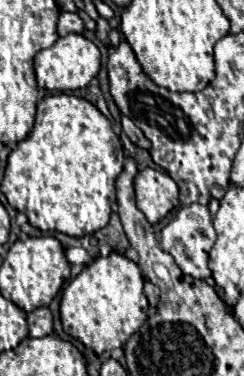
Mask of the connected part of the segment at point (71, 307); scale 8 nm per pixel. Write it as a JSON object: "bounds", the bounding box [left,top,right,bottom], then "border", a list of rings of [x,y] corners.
{"bounds":[60,252,148,354],"border":[[[110,252],[106,258],[94,258],[62,292],[60,320],[64,330],[96,354],[124,346],[148,318],[142,286],[144,278],[138,264],[124,254]]]}

